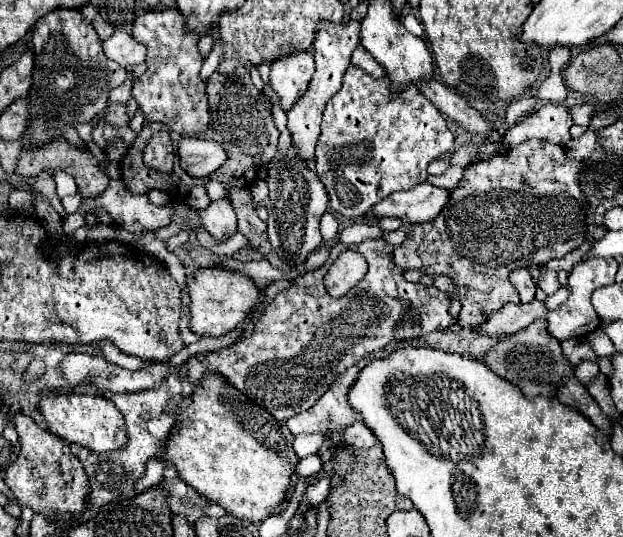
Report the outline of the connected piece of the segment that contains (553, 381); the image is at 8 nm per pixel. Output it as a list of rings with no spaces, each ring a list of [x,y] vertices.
[[[534,320],[528,328],[502,340],[484,356],[484,362],[498,376],[508,378],[512,384],[516,384],[524,392],[526,398],[534,398],[540,394],[554,396],[558,384],[562,384],[566,376],[572,372],[570,362],[562,354],[560,342],[548,334],[546,320]]]

